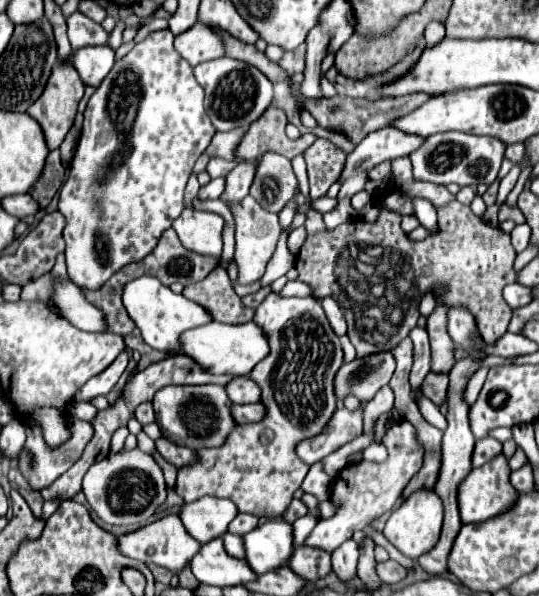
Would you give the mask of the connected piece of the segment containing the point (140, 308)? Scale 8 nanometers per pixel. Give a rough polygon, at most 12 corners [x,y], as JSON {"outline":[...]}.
{"outline":[[139,276],[123,304],[143,340],[165,354],[185,330],[211,316],[161,284]]}

